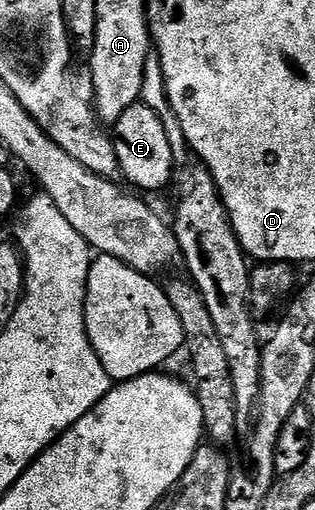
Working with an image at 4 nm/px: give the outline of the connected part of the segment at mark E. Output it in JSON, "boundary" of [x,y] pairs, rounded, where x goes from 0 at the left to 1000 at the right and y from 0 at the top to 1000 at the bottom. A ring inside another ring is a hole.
{"boundary":[[[435,198],[375,229],[356,265],[362,300],[375,308],[381,343],[406,349],[429,373],[508,375],[546,351],[552,314],[540,292],[540,269],[527,269],[527,245],[502,237],[502,222],[476,214],[454,198]]]}

